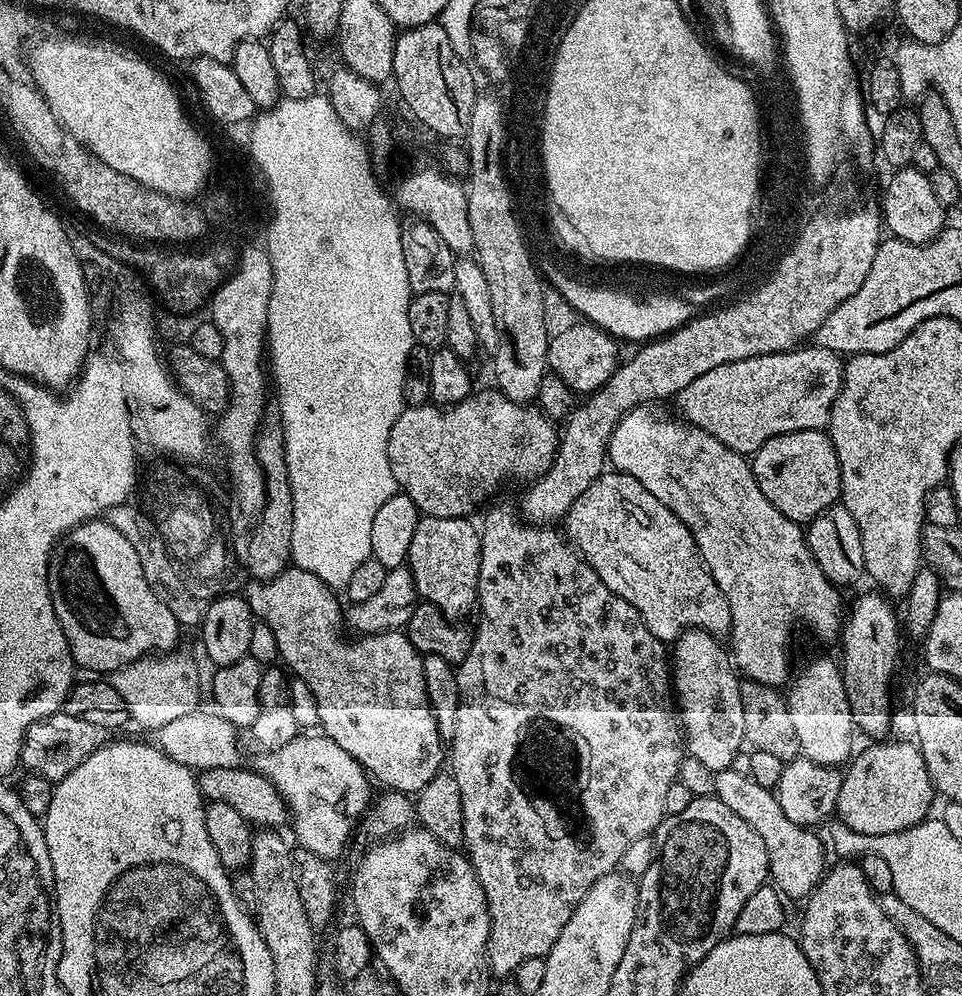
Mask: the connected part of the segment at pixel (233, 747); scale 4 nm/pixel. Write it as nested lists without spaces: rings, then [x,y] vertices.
[[[196,709],[190,714],[174,718],[165,726],[153,729],[150,734],[151,743],[179,765],[184,765],[196,772],[237,767],[241,763],[238,729],[222,718],[219,713],[212,710],[204,711]]]

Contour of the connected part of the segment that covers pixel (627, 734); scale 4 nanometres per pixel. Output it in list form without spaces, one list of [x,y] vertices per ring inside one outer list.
[[[508,508],[490,509],[484,516],[484,528],[482,524],[479,529],[480,569],[476,595],[480,621],[472,632],[472,645],[466,658],[455,669],[460,705],[454,736],[450,741],[450,771],[458,782],[458,794],[462,794],[463,847],[486,894],[490,914],[488,966],[496,978],[511,977],[518,966],[530,958],[547,957],[558,934],[562,934],[590,888],[600,878],[621,867],[620,859],[635,840],[643,836],[651,837],[655,833],[666,819],[666,793],[672,784],[677,783],[680,763],[686,755],[665,641],[650,634],[646,622],[638,610],[626,602],[626,598],[618,598],[618,594],[609,590],[606,582],[598,578],[596,571],[572,547],[563,531],[552,526],[529,524],[513,509],[512,512]]]

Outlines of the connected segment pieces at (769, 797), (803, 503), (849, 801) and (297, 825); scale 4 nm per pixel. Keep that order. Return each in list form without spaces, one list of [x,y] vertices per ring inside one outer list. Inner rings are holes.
[[[731,768],[721,770],[715,776],[715,799],[729,807],[760,838],[766,847],[768,870],[773,885],[787,899],[810,896],[826,871],[824,848],[813,829],[798,826],[782,811],[773,789],[759,786],[751,776],[738,774]]]
[[[815,428],[778,434],[756,451],[750,463],[758,490],[762,490],[772,505],[796,524],[808,525],[815,516],[840,500],[838,454],[827,431]]]
[[[892,739],[869,743],[872,745],[861,752],[859,749],[843,769],[835,815],[839,823],[850,826],[858,834],[894,834],[929,819],[934,789],[920,749],[911,739]]]
[[[316,734],[299,735],[292,739],[292,741],[284,744],[284,746],[263,753],[262,755],[264,756],[260,757],[258,764],[256,764],[256,770],[263,774],[263,776],[266,777],[268,781],[270,781],[275,789],[278,790],[280,796],[284,800],[284,804],[287,805],[289,809],[290,824],[291,827],[294,826],[294,834],[297,840],[300,842],[299,847],[303,851],[318,854],[319,857],[326,858],[327,860],[334,862],[338,860],[337,857],[345,850],[346,844],[351,838],[355,828],[357,831],[361,820],[367,815],[367,811],[371,807],[374,798],[374,791],[372,792],[372,788],[374,789],[374,786],[368,773],[365,772],[364,768],[356,759],[350,757],[350,754],[348,754],[346,750],[343,750],[342,747],[338,746],[338,744],[328,736],[323,734],[317,734],[317,736],[312,735]]]

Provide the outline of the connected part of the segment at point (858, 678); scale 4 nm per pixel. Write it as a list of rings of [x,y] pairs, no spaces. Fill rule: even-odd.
[[[871,590],[865,596],[860,596],[852,604],[852,613],[847,613],[842,624],[842,641],[844,640],[844,689],[846,698],[852,703],[854,724],[868,738],[884,738],[889,735],[888,727],[892,724],[892,716],[888,711],[892,708],[892,675],[896,672],[896,663],[900,660],[900,636],[902,640],[902,624],[898,612],[892,609],[893,601],[879,591]]]

